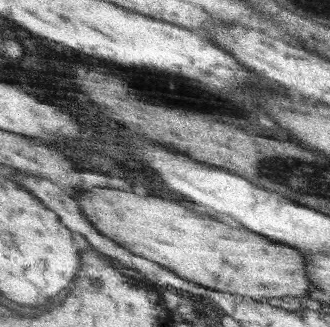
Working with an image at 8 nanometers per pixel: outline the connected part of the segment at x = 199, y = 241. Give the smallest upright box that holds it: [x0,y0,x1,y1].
[72,187,313,301]

